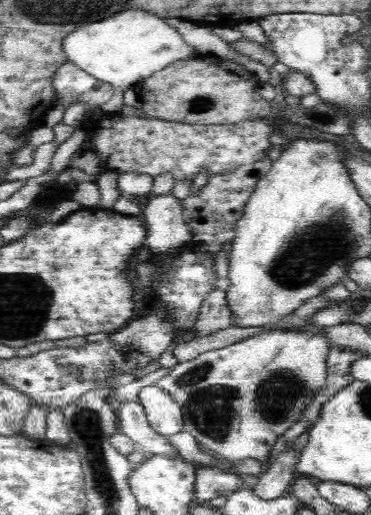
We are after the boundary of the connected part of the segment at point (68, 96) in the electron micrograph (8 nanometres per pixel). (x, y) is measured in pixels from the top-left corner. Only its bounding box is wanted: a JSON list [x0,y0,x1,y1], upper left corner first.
[52,62,99,106]

